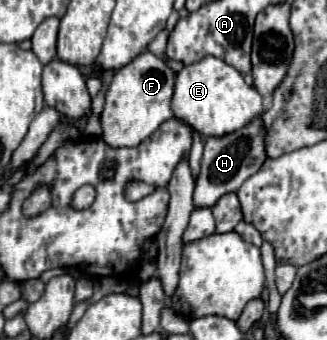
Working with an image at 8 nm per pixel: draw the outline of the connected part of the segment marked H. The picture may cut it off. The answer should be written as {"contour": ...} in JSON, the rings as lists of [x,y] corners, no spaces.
{"contour":[[[254,119],[242,129],[222,135],[222,137],[210,137],[204,141],[204,157],[202,157],[202,171],[196,179],[196,189],[194,189],[194,207],[214,207],[220,197],[228,193],[236,193],[240,185],[254,175],[264,161],[268,159],[266,155],[266,129],[262,119]]]}

